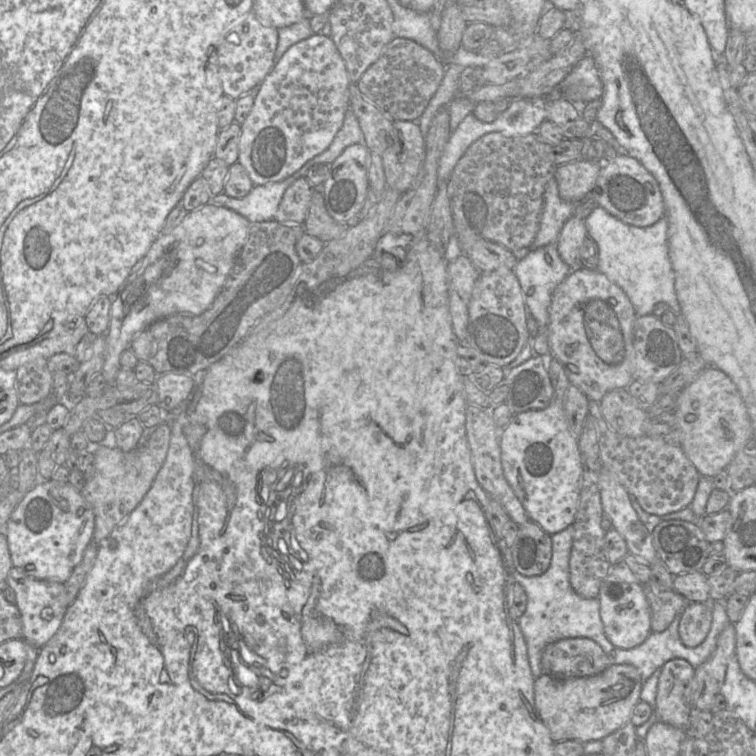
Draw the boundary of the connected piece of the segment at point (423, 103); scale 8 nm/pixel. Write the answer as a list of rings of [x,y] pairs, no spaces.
[[[394,37],[355,86],[390,120],[415,121],[436,93],[443,76],[444,64],[432,52],[410,39]]]

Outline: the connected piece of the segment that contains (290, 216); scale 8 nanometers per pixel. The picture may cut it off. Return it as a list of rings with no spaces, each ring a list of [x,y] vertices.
[[[305,177],[295,180],[284,192],[273,220],[283,224],[303,225],[314,188]]]

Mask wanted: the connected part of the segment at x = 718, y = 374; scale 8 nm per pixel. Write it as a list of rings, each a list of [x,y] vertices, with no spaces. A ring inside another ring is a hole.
[[[707,367],[679,392],[673,411],[677,419],[676,428],[682,432],[680,447],[701,476],[713,477],[726,470],[737,451],[753,438],[752,423],[736,385],[727,374],[715,367]]]

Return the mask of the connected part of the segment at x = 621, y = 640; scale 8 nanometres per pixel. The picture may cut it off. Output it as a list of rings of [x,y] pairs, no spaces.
[[[622,562],[610,565],[599,591],[600,617],[608,640],[621,649],[632,649],[643,643],[651,631],[651,609],[642,584],[635,581]]]

